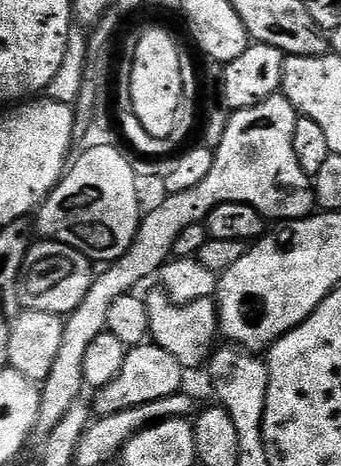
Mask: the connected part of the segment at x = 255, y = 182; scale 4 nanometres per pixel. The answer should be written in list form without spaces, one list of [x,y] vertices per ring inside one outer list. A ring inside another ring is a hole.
[[[281,95],[264,99],[256,107],[240,109],[229,114],[227,130],[220,145],[214,150],[212,171],[201,183],[196,183],[192,191],[180,191],[163,196],[163,201],[141,218],[134,242],[123,257],[111,261],[106,269],[97,274],[94,286],[84,295],[84,303],[76,307],[65,318],[64,343],[60,343],[60,352],[48,379],[41,382],[42,402],[38,416],[39,434],[45,435],[54,427],[83,396],[86,385],[84,379],[84,355],[88,346],[96,340],[96,335],[107,332],[108,311],[112,303],[125,293],[134,293],[141,281],[157,274],[167,261],[171,260],[176,238],[184,227],[192,227],[205,222],[206,216],[220,203],[248,203],[256,207],[263,217],[274,223],[299,221],[315,212],[316,198],[312,178],[300,167],[296,159],[296,147],[292,147],[292,134],[296,131],[299,112],[294,104]]]

